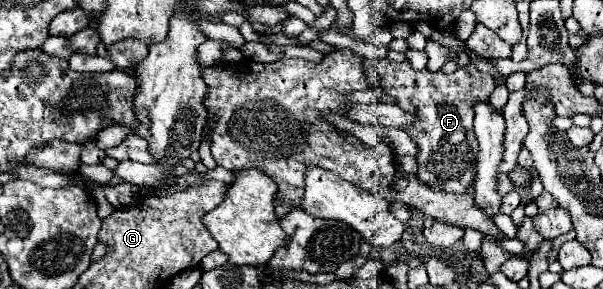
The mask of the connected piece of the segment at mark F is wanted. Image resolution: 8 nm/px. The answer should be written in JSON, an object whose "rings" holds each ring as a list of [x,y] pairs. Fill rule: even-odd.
{"rings":[[[369,59],[365,61],[365,73],[371,85],[381,85],[391,97],[395,97],[395,103],[403,109],[409,111],[411,115],[417,115],[417,123],[409,127],[407,135],[417,143],[417,179],[425,183],[427,187],[433,187],[433,191],[445,191],[445,193],[455,193],[463,195],[467,189],[473,185],[473,179],[477,175],[475,167],[475,157],[477,157],[477,139],[473,133],[473,107],[478,101],[488,100],[490,94],[495,89],[493,78],[489,73],[477,71],[473,63],[467,63],[465,67],[459,67],[453,73],[443,73],[443,71],[429,71],[427,67],[417,71],[413,69],[407,61],[405,63],[393,63],[389,59]]]}

